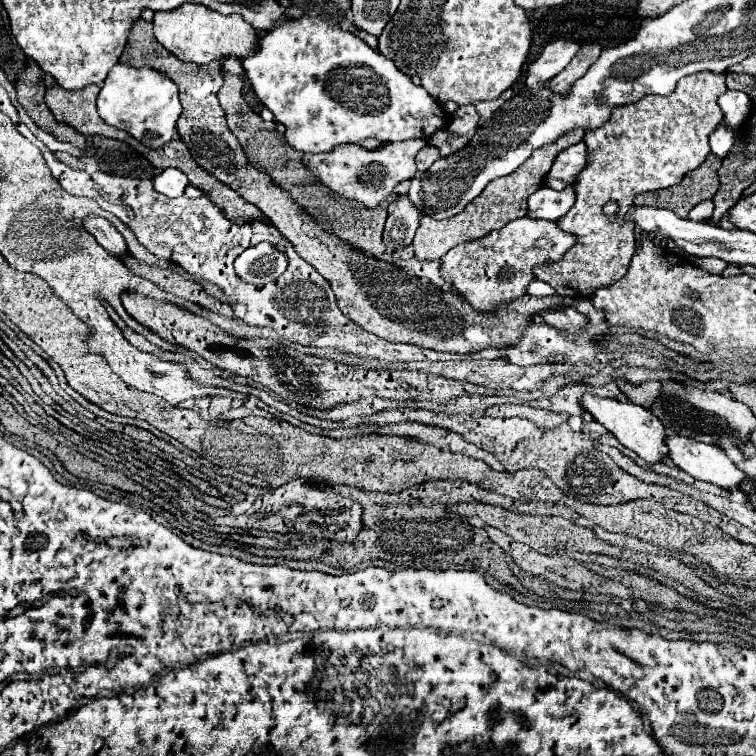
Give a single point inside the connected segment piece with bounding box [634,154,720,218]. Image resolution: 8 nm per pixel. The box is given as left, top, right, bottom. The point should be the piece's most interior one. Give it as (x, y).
(701, 184)

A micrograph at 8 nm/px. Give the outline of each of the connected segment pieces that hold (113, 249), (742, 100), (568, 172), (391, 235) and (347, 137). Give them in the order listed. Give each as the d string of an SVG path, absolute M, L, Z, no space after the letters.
M88 216L84 220L84 228L98 240L98 244L108 250L112 256L116 258L122 258L128 254L128 246L126 246L126 240L122 238L122 234L104 218L98 218L98 216Z
M726 92L718 100L722 112L724 112L724 124L728 128L740 128L752 110L752 100L744 92Z
M584 140L566 148L564 152L560 152L548 172L548 178L558 178L558 180L564 180L566 184L572 184L576 182L578 174L586 168L586 158L588 156L588 150L586 150L586 144Z
M398 196L394 202L390 202L388 220L384 228L386 252L394 252L410 246L418 230L420 218L422 218L420 212L414 208L414 204L410 204L406 196Z
M310 4L300 18L280 16L274 28L258 40L258 48L242 60L242 66L254 94L274 114L274 120L286 126L286 142L298 152L330 152L338 144L366 138L374 138L380 144L410 138L428 140L448 124L440 102L430 98L422 86L416 86L378 50L372 50L356 34L342 30L340 22L316 4Z

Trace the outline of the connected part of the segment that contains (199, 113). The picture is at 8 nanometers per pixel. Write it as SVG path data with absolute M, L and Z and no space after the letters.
M140 18L130 28L126 48L120 56L120 64L128 64L134 68L148 66L164 76L170 76L170 80L176 82L182 102L182 114L176 122L176 130L188 146L194 162L202 166L208 174L218 178L222 184L228 184L232 190L244 196L246 202L258 206L262 214L280 230L280 234L292 242L296 252L330 282L342 314L346 314L354 324L366 328L368 332L388 342L414 344L436 352L472 354L484 348L516 346L522 340L528 324L536 316L540 316L540 312L562 306L574 306L580 300L570 296L534 298L526 294L514 304L506 304L506 308L490 312L490 316L474 312L470 304L466 304L456 292L442 292L432 284L422 284L416 276L410 276L398 266L366 256L350 244L336 240L334 234L322 230L314 222L314 218L310 218L300 206L296 206L286 190L278 188L264 172L250 166L240 148L238 138L230 132L224 110L220 108L216 98L218 90L224 84L220 60L212 60L204 66L178 60L154 38L152 22Z

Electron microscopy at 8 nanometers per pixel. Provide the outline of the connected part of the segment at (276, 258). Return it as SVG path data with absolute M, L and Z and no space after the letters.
M268 242L256 244L246 248L236 260L234 260L234 270L236 276L242 278L244 282L264 286L272 280L276 280L280 274L284 274L288 262L286 256L270 246Z

